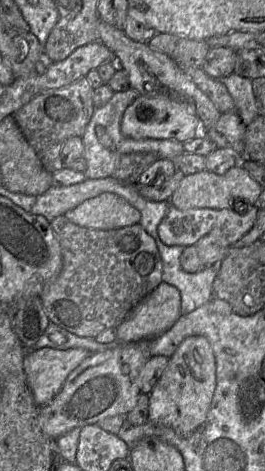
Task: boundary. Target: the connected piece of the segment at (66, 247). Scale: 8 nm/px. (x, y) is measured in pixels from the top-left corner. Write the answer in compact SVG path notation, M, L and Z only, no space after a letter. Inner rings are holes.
M63 214L50 224L61 246L62 268L43 288L40 297L50 321L71 333L95 338L107 328L117 328L130 311L162 282L160 252L153 237L140 223L112 230L98 230L76 225Z

